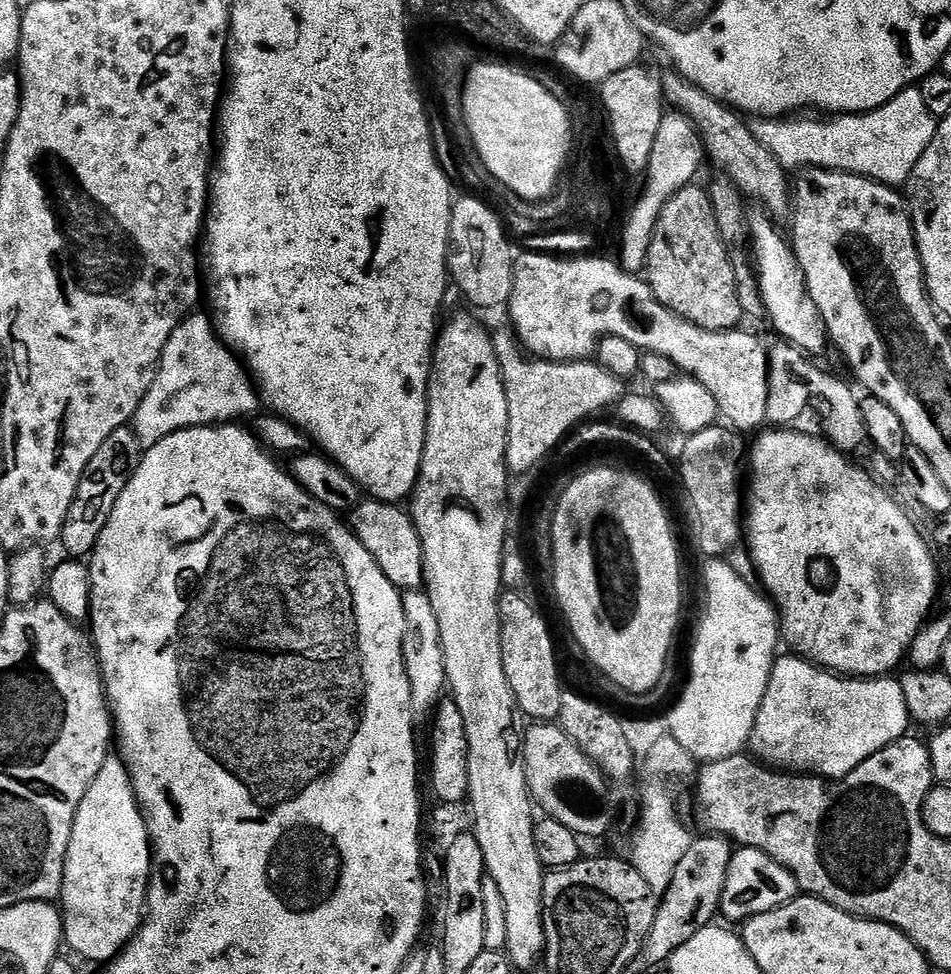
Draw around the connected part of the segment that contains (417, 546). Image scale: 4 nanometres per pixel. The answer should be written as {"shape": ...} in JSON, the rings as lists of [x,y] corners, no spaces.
{"shape":[[[364,498],[352,505],[346,523],[358,542],[366,546],[370,558],[378,562],[378,570],[382,570],[382,574],[386,574],[386,578],[390,578],[392,585],[399,588],[401,593],[406,593],[424,588],[424,555],[416,523],[400,507],[396,502]]]}

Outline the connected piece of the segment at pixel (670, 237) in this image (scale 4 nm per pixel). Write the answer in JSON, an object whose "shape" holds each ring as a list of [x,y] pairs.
{"shape":[[[691,184],[684,187],[666,202],[648,251],[646,279],[654,298],[662,302],[670,311],[676,313],[689,324],[707,332],[727,332],[735,329],[739,320],[745,319],[742,306],[738,306],[738,286],[734,286],[734,266],[728,257],[722,234],[718,230],[718,218],[714,218],[712,199],[705,187]]]}

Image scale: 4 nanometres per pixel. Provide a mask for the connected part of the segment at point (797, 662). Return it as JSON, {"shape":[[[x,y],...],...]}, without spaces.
{"shape":[[[781,655],[772,665],[770,682],[754,722],[750,748],[765,765],[792,774],[841,780],[866,758],[901,740],[909,731],[906,694],[902,694],[899,679],[845,678],[792,655]]]}

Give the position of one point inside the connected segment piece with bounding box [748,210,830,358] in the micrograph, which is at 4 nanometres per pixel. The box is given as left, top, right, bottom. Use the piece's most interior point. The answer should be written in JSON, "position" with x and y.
{"position":[787,304]}

